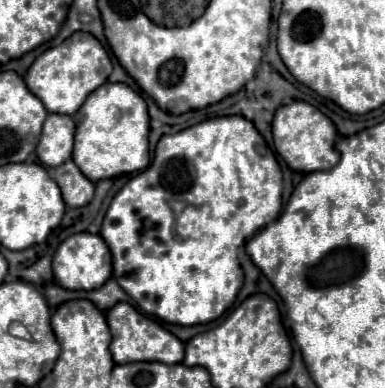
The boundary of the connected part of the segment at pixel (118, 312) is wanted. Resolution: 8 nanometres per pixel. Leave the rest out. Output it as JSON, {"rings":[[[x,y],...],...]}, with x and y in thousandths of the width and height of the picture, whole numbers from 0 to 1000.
{"rings":[[[306,781],[275,802],[275,827],[291,858],[286,910],[296,936],[343,936],[343,930],[416,930],[416,936],[473,936],[478,884],[426,848],[410,827],[379,817],[338,781]]]}

